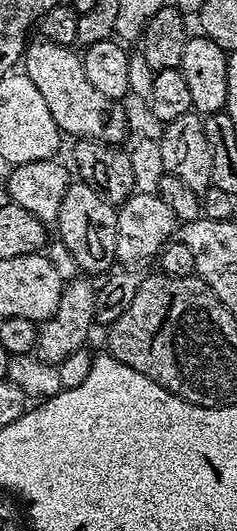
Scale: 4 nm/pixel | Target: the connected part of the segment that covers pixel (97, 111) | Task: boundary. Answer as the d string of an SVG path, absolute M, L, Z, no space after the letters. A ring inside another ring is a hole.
M39 38L39 41L28 43L25 49L25 73L41 92L53 121L60 133L71 135L71 138L100 140L102 144L122 145L127 136L127 116L123 113L123 104L118 100L105 98L85 78L83 61L78 51L54 44L52 40Z

